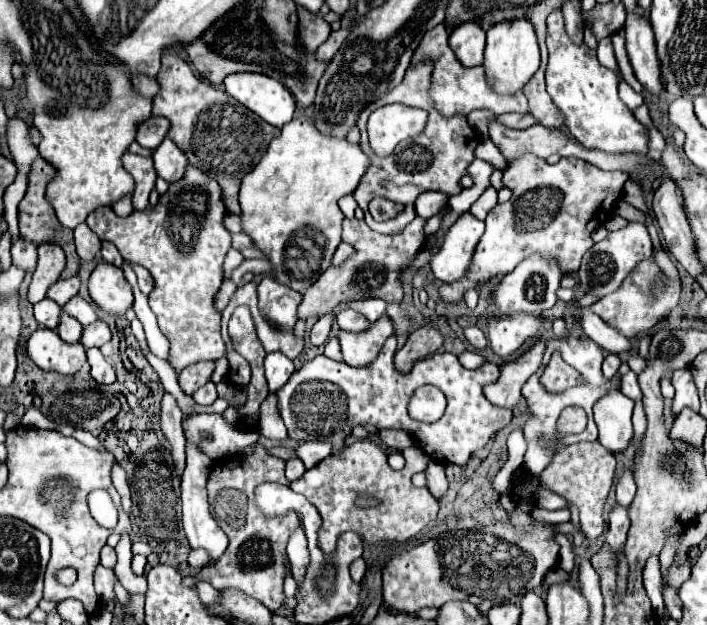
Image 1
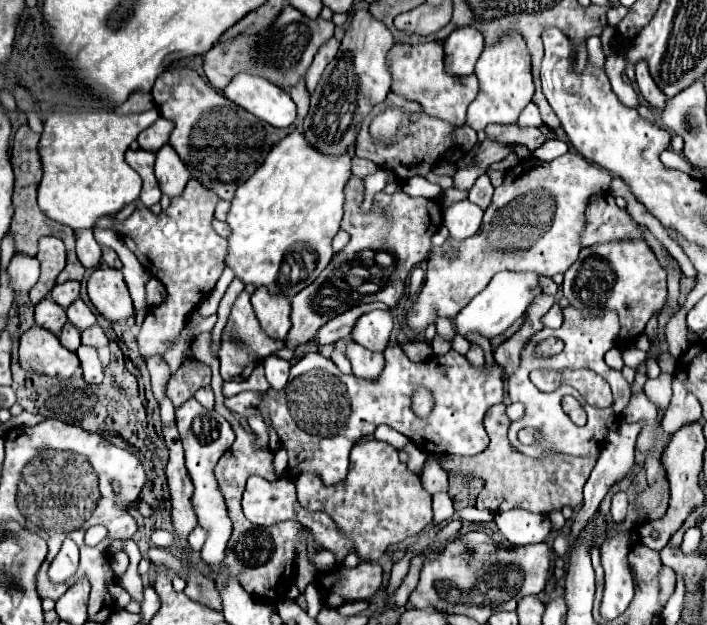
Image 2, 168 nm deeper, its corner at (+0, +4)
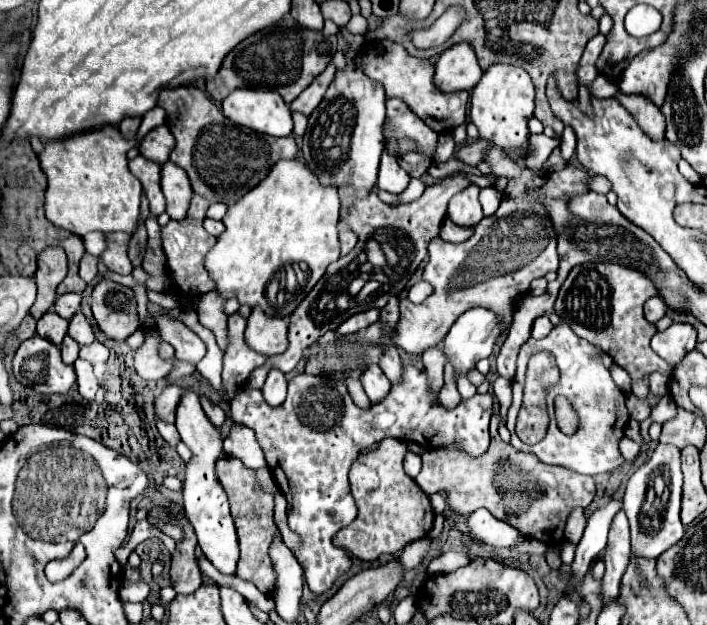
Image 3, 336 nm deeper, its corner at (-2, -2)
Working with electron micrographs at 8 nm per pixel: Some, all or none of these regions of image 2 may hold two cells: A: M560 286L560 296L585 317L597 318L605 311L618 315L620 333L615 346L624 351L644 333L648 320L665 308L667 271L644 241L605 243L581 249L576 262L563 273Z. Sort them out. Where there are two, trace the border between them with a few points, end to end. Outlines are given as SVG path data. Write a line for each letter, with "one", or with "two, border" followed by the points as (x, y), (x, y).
A: one

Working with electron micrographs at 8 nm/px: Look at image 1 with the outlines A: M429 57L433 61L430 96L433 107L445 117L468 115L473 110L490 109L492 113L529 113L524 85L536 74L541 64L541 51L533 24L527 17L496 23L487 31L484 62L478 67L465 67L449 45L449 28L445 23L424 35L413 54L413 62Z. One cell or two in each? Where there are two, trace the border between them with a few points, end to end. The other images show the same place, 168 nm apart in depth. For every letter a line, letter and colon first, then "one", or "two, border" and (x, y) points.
A: two, border (481, 65), (484, 69), (486, 80), (496, 92), (508, 94), (519, 90), (522, 91)

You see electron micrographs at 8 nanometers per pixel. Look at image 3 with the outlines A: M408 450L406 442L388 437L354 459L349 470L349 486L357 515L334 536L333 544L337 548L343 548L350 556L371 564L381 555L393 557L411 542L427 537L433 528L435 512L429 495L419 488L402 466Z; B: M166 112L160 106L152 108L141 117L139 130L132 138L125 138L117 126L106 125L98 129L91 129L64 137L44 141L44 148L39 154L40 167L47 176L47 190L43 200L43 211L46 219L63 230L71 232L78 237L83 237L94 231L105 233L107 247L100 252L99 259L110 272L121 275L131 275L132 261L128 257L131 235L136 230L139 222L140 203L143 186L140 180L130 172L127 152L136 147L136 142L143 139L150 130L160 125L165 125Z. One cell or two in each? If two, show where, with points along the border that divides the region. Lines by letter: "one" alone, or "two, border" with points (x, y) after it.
A: one
B: two, border (105, 233), (123, 230), (130, 235)

